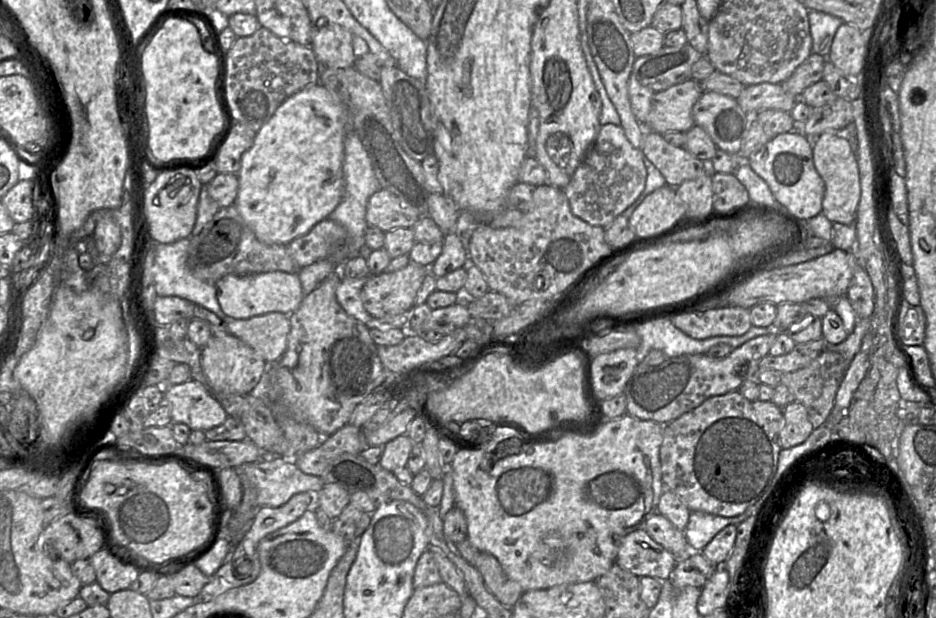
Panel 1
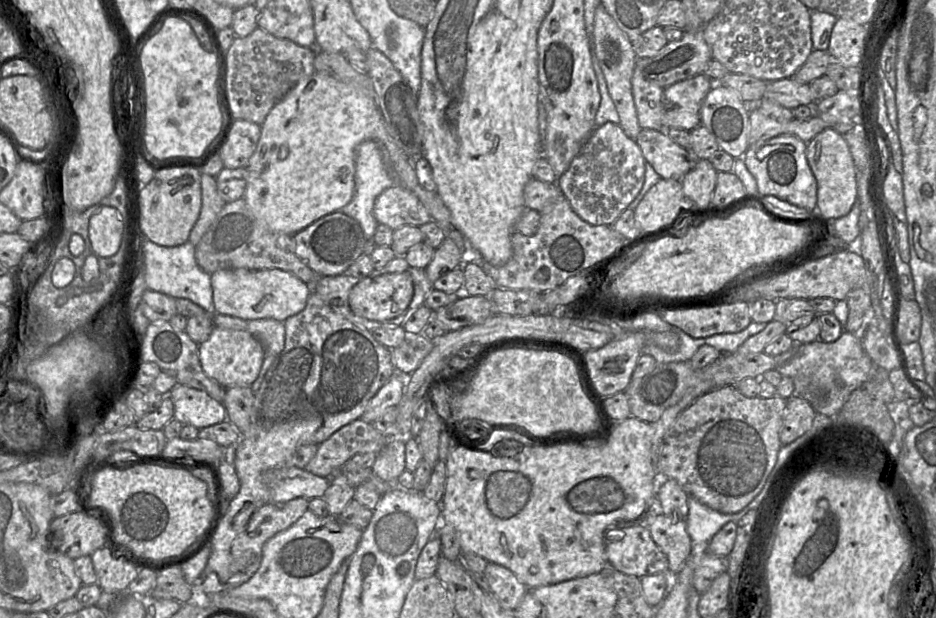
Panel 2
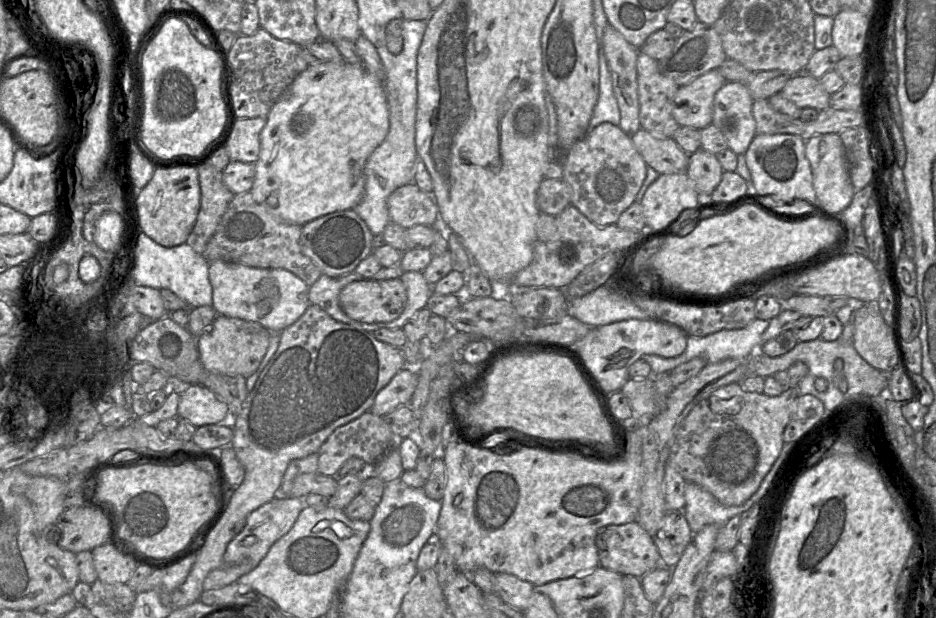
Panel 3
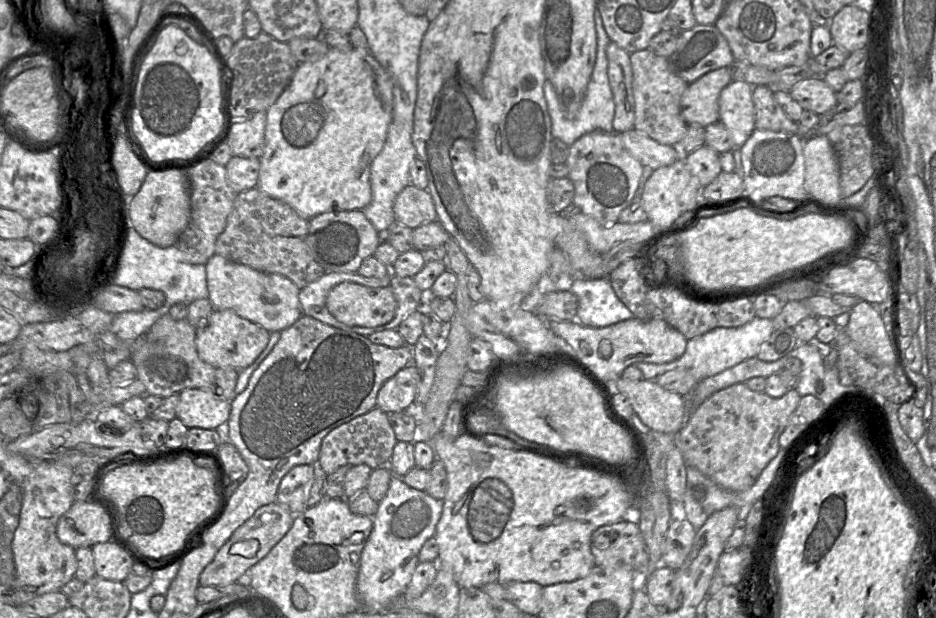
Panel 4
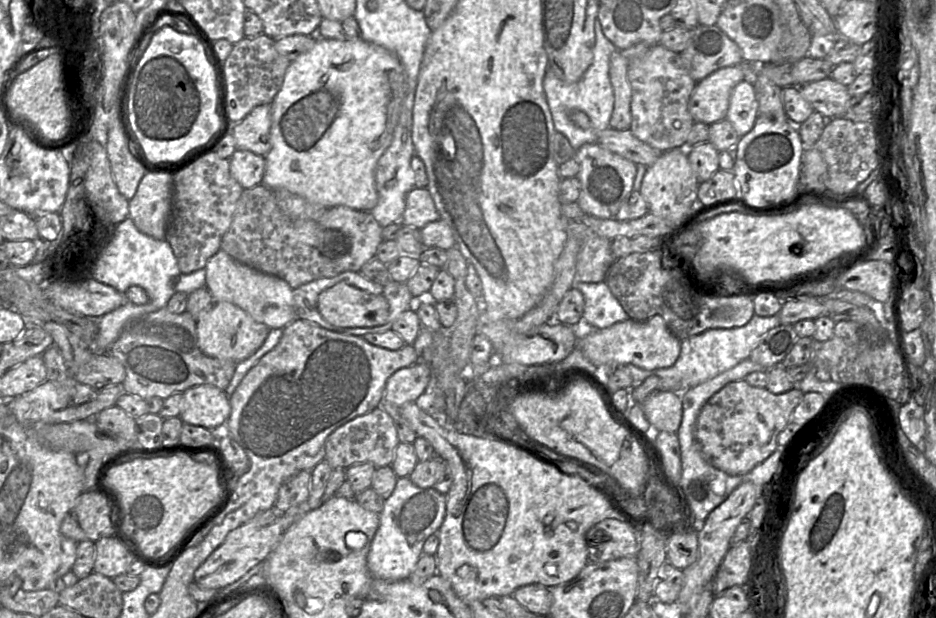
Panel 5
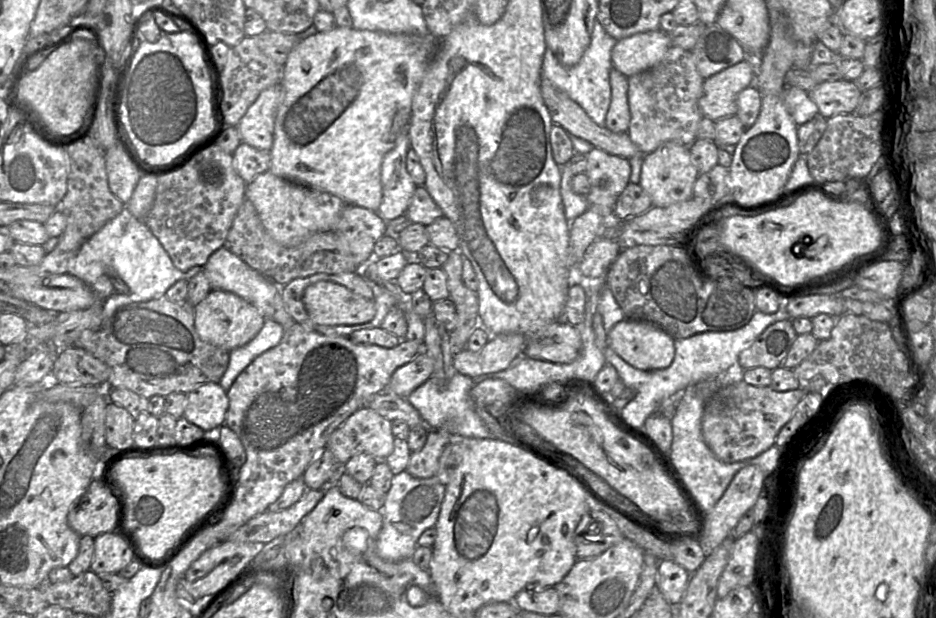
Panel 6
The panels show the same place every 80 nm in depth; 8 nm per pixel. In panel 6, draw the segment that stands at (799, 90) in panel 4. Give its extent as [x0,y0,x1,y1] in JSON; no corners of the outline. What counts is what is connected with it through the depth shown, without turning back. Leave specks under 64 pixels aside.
[808,81,862,119]

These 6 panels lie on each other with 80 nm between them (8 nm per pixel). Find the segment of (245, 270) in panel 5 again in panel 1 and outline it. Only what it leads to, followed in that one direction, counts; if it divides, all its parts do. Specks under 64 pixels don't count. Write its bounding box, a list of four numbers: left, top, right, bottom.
[215,271,304,319]

